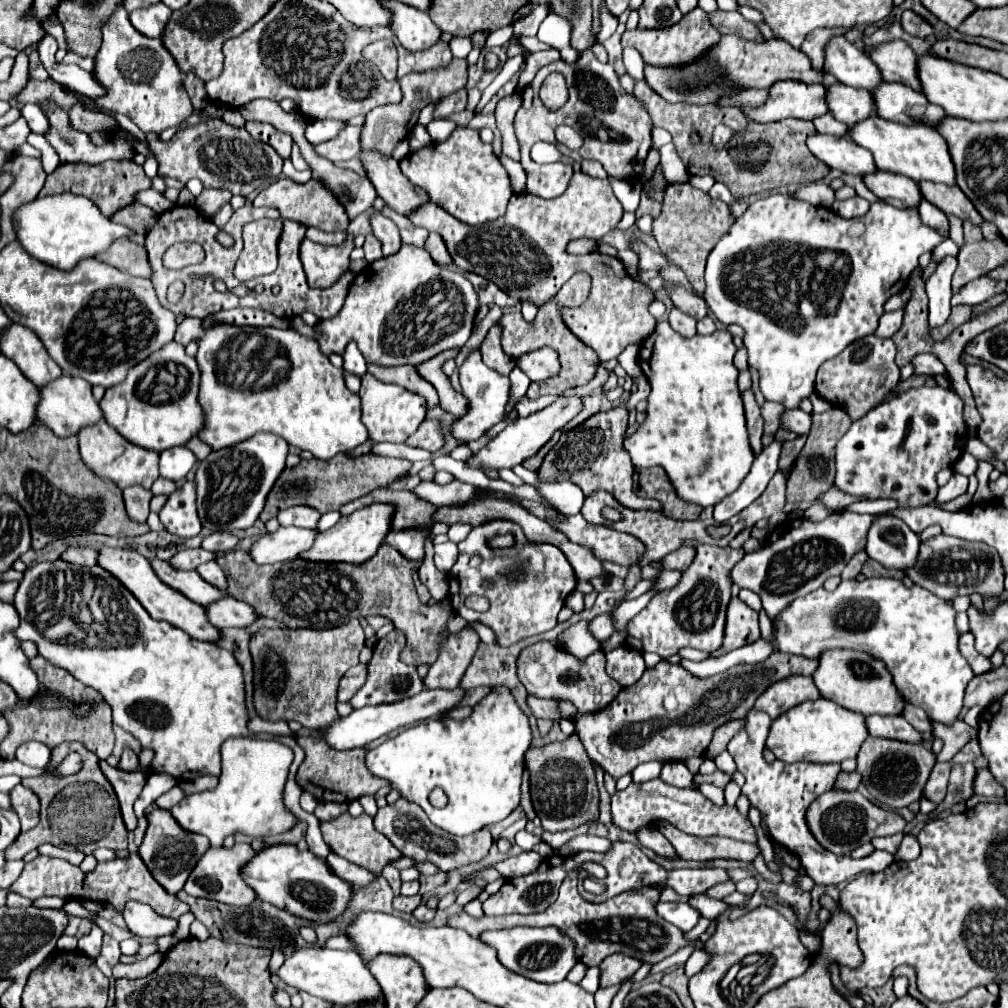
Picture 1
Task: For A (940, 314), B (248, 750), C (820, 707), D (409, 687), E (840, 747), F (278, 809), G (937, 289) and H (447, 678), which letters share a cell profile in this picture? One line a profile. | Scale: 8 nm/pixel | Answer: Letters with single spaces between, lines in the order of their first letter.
A G
B F
C E
D
H

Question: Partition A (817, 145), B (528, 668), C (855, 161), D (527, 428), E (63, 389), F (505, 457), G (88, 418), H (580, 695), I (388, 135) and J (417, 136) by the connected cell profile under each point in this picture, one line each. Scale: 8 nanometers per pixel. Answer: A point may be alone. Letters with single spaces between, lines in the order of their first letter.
A C
B H
D F
E G
I
J

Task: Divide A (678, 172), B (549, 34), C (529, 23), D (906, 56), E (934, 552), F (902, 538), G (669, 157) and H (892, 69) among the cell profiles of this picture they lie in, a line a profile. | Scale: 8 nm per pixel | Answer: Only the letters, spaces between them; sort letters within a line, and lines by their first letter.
A G
B
C
D H
E
F

